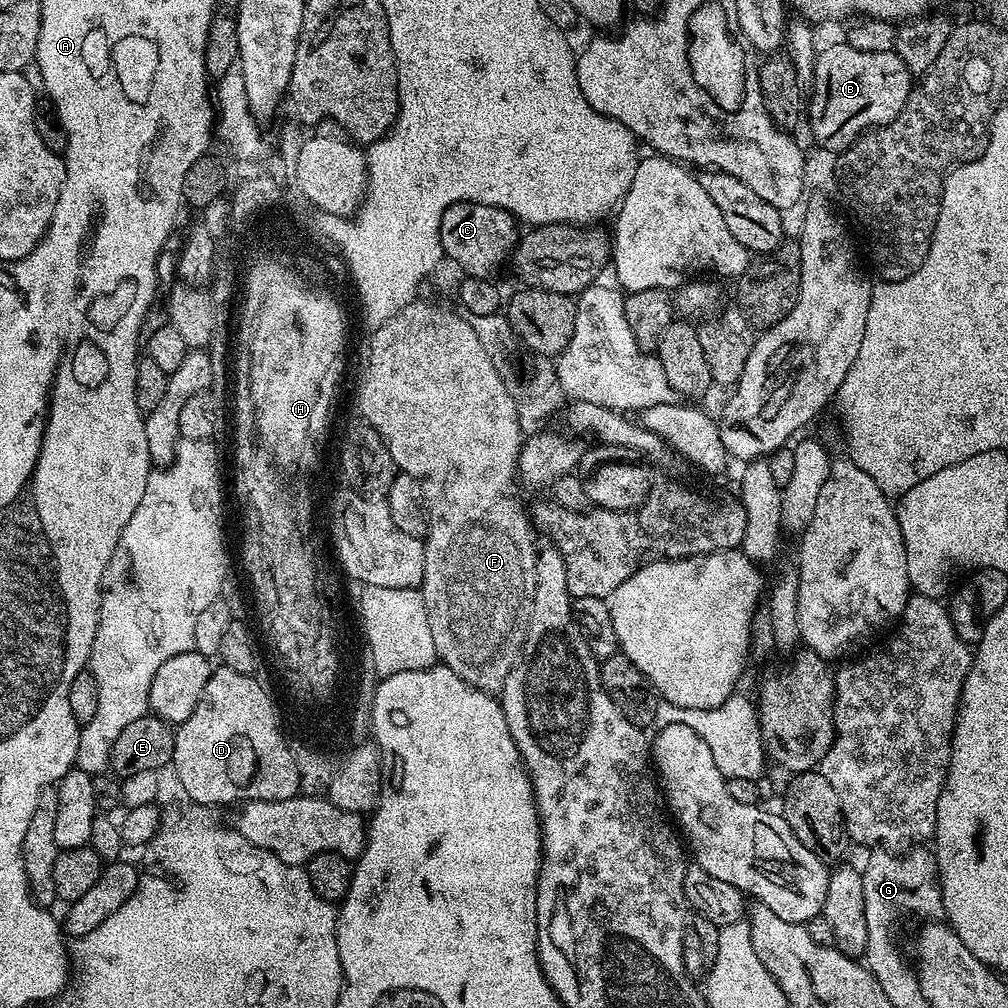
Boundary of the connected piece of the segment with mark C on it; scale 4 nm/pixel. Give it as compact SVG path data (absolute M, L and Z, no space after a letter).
M465 202L455 204L442 214L440 223L440 241L445 257L458 262L465 274L487 277L500 263L507 261L516 249L518 239L518 221L505 208L495 208L489 204Z

